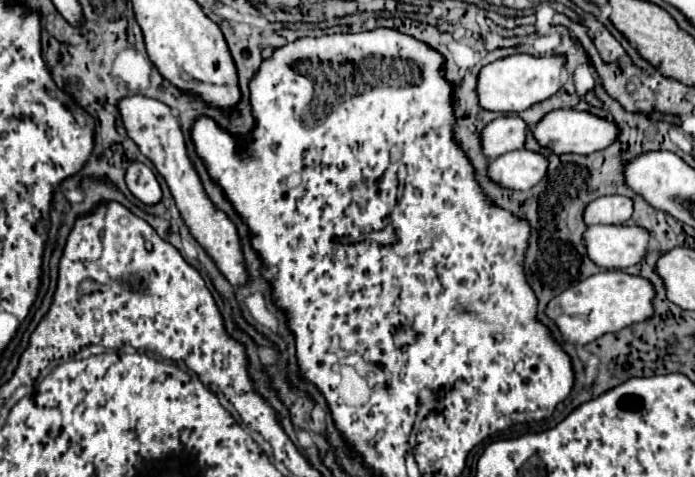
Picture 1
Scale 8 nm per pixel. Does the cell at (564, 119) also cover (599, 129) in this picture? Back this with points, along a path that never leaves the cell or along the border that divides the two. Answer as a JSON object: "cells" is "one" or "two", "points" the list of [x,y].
{"cells":"one","points":[[582,125]]}

